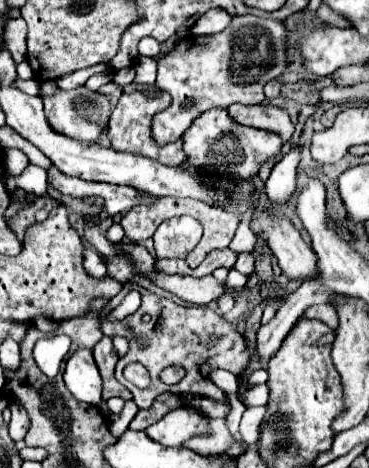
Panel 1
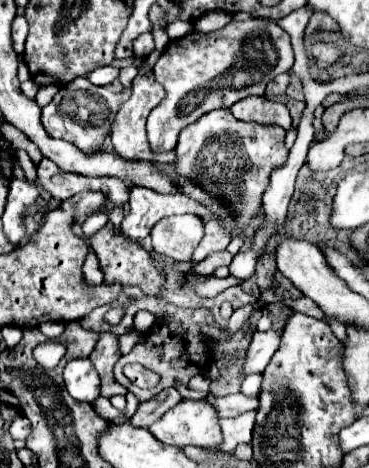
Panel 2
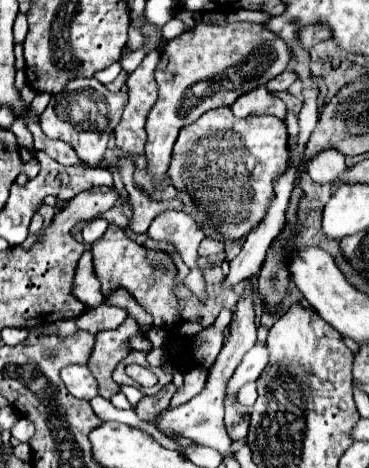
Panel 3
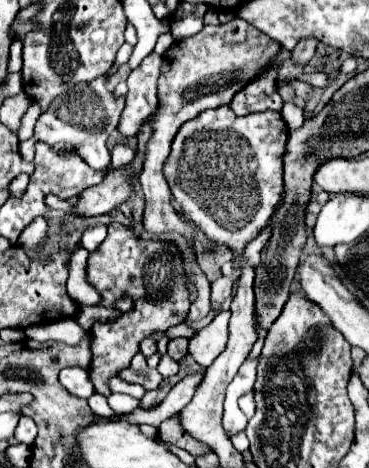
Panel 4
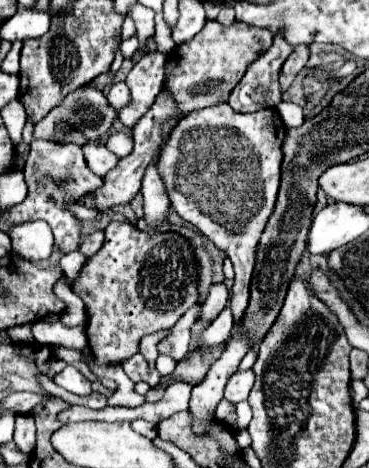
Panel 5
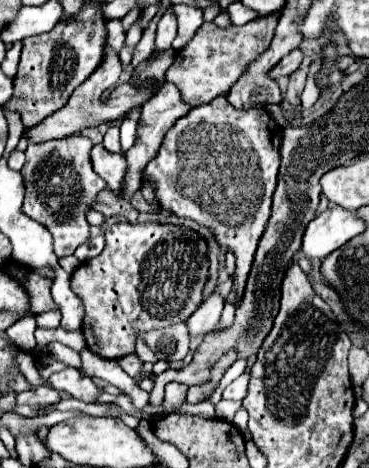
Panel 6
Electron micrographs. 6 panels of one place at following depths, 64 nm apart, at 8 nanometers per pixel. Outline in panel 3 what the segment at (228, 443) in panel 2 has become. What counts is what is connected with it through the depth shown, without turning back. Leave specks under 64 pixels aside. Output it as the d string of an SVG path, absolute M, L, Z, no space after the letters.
M246 414L238 424L226 428L230 440L232 440L232 442L236 442L236 440L246 440L246 436L248 436L248 426L250 426L250 416Z

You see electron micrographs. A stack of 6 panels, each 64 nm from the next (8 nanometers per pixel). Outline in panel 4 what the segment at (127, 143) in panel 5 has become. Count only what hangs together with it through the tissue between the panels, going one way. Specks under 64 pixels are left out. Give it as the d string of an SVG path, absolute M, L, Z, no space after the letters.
M120 144L112 150L112 168L124 169L132 164L134 158L134 144Z

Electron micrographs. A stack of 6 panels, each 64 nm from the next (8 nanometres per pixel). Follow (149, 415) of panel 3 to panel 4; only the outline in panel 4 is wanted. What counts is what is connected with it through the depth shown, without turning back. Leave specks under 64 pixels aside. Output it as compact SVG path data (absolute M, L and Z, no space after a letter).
M152 390L152 392L146 392L144 394L144 398L140 400L140 408L154 408L154 406L158 406L162 400L166 398L166 394L162 392L162 390Z

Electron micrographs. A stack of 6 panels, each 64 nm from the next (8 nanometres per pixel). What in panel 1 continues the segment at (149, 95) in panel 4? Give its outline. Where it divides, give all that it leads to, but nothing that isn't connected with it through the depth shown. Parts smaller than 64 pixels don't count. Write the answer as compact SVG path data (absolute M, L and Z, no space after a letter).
M132 92L132 94L122 94L118 106L114 108L108 128L106 128L106 136L112 144L114 150L138 150L144 156L150 156L154 160L164 160L164 164L184 164L188 160L184 148L182 148L182 138L178 140L178 144L158 144L152 136L152 118L166 110L170 104L170 96L166 92L160 92L158 98L146 98L142 92Z

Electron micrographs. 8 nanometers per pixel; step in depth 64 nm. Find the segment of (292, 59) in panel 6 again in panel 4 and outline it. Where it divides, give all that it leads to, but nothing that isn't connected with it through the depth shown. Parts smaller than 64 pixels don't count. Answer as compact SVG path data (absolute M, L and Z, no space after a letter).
M306 38L306 40L302 40L300 44L296 44L296 48L292 50L292 58L294 58L294 62L306 66L308 60L314 56L316 46L318 46L318 40L316 40L316 38Z

